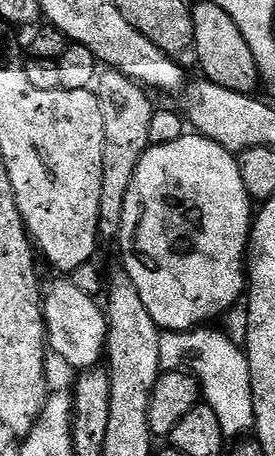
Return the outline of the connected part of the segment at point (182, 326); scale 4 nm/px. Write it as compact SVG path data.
M185 133L178 141L170 141L170 145L149 146L142 161L138 161L138 169L134 169L134 181L130 181L130 189L126 192L126 209L122 209L118 244L120 243L120 255L124 258L122 269L130 277L130 281L134 281L134 289L138 289L138 294L142 296L142 305L146 305L150 317L154 317L161 332L203 328L211 324L208 323L211 319L226 314L239 299L241 302L246 291L246 256L253 222L254 200L246 193L246 185L242 185L240 164L233 152L222 149L222 145L195 133Z

